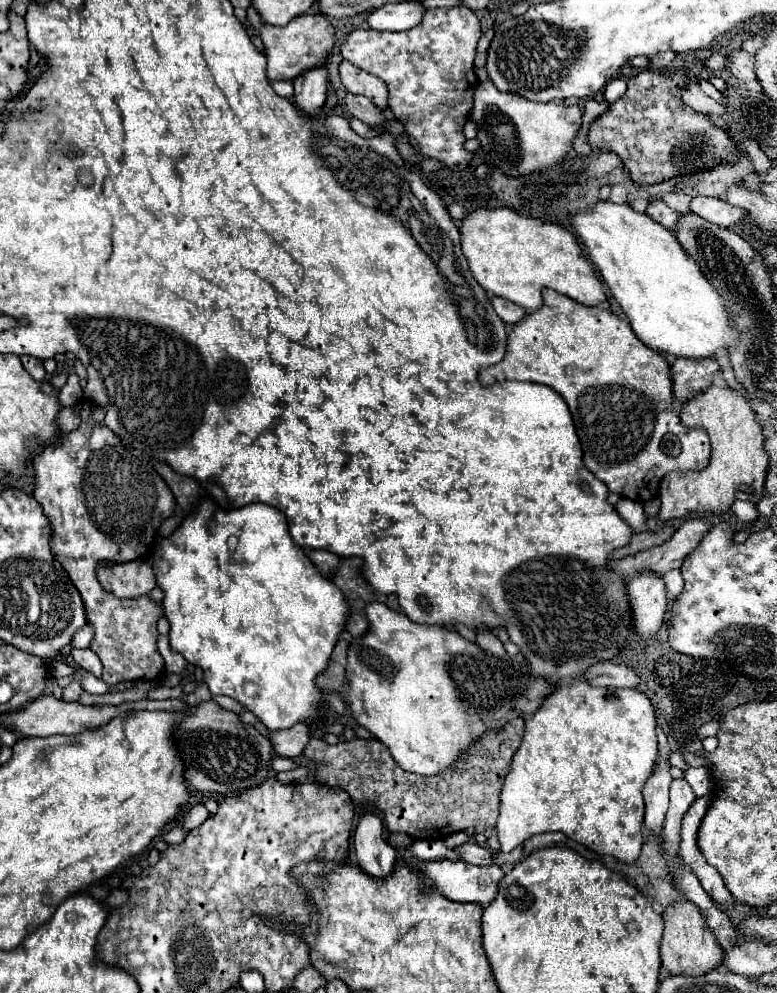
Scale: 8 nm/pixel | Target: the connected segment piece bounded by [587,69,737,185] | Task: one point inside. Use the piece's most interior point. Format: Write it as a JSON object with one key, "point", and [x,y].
{"point":[657,136]}

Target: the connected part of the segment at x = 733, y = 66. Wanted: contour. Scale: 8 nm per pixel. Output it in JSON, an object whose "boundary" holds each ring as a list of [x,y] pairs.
{"boundary":[[[737,49],[729,55],[729,71],[743,83],[749,83],[755,79],[755,57],[745,53],[743,49]]]}

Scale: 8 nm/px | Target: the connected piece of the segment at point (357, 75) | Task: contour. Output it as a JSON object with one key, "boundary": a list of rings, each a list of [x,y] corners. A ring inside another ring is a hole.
{"boundary":[[[347,61],[341,63],[339,73],[341,73],[341,81],[349,93],[369,97],[379,109],[387,109],[387,87],[381,79],[377,79],[375,75],[371,75],[363,69],[357,69],[355,65],[351,65]]]}

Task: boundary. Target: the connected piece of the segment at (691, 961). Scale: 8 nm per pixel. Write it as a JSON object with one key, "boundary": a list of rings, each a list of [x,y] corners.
{"boundary":[[[683,899],[669,905],[663,913],[663,921],[665,921],[665,933],[661,941],[661,961],[671,975],[697,977],[717,969],[723,963],[721,947],[717,945],[711,929],[705,925],[705,919],[701,917],[699,909],[691,901]]]}

